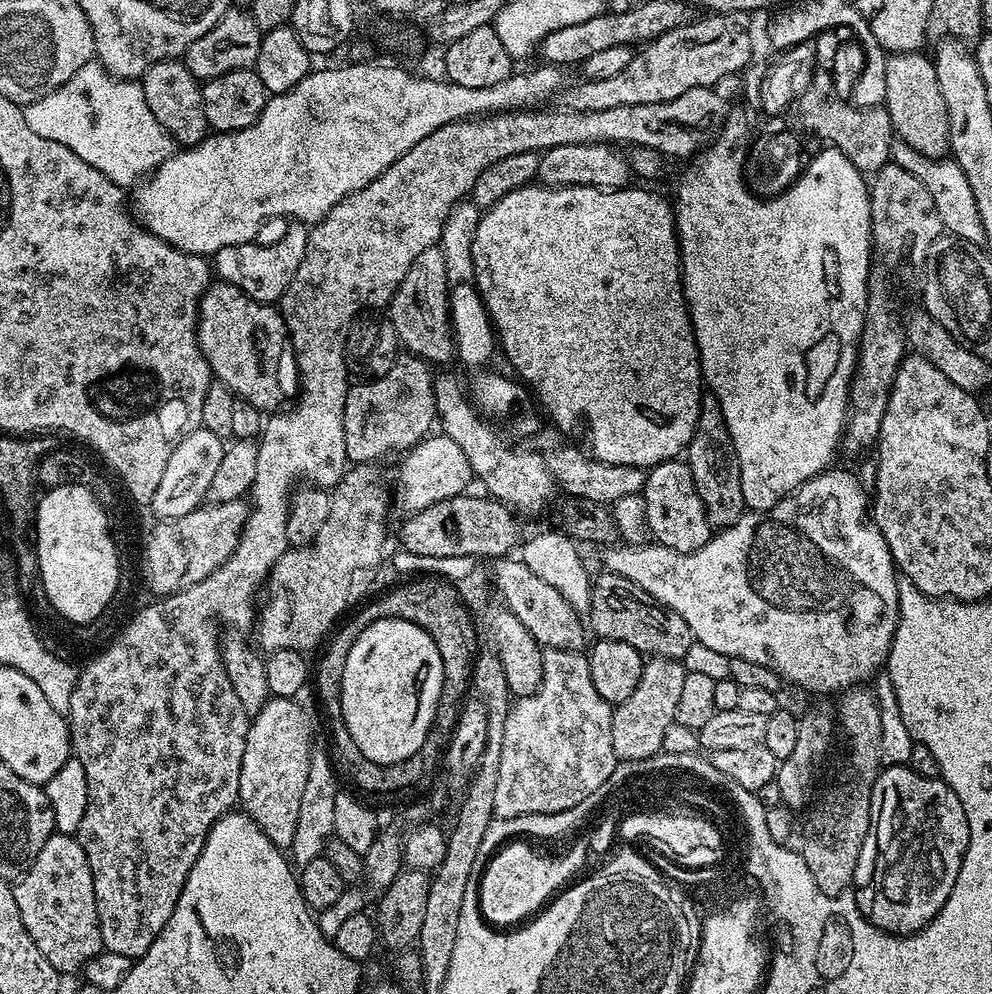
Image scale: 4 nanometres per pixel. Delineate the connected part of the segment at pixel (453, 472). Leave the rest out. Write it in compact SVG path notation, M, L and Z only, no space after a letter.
M429 434L424 439L419 440L413 448L407 449L403 453L404 461L400 464L400 469L396 472L396 496L394 492L394 504L404 511L404 514L421 512L426 510L426 506L434 506L434 502L442 502L446 498L465 495L464 483L473 479L470 462L466 462L466 454L462 454L462 449L455 442L450 442L450 438L443 434Z

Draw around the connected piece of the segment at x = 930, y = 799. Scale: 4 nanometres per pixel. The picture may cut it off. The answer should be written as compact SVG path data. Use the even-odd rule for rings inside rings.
M905 765L885 767L876 778L872 788L872 805L870 806L870 830L866 834L866 842L862 842L860 867L854 881L854 895L861 914L875 927L893 936L908 936L912 932L922 930L942 910L946 898L950 898L950 890L954 890L954 882L958 882L958 870L962 870L962 858L966 854L966 846L970 838L970 826L966 822L966 810L962 810L962 802L958 802L958 794L950 790L946 781L939 778L926 778L913 768Z

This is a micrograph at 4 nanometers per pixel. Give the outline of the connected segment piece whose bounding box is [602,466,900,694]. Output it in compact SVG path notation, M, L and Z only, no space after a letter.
M833 466L827 472L820 472L802 486L798 486L798 490L782 498L782 502L778 502L764 512L745 511L744 515L738 518L738 522L734 522L729 528L719 529L708 539L706 546L693 552L670 550L655 542L645 542L640 545L620 542L615 546L605 547L603 552L603 571L613 572L622 578L630 578L630 582L642 586L642 590L646 590L646 594L650 594L650 598L657 600L663 608L680 615L686 621L686 626L690 626L693 641L699 647L701 644L702 647L709 648L720 656L725 655L724 657L728 660L746 658L750 662L765 664L776 671L787 683L789 680L790 683L798 684L810 692L840 694L847 689L871 681L885 667L888 652L892 649L892 640L896 637L896 627L900 617L898 569L896 563L892 561L890 546L886 546L886 538L882 538L882 534L872 523L870 496L869 493L868 496L864 493L863 482L854 473L847 472L839 466Z

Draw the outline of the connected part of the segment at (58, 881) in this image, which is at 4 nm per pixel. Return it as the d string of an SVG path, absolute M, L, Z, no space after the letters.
M53 834L49 838L38 850L38 858L15 881L14 902L18 902L22 926L56 972L79 973L87 960L104 948L90 862L86 862L86 850L75 836Z

